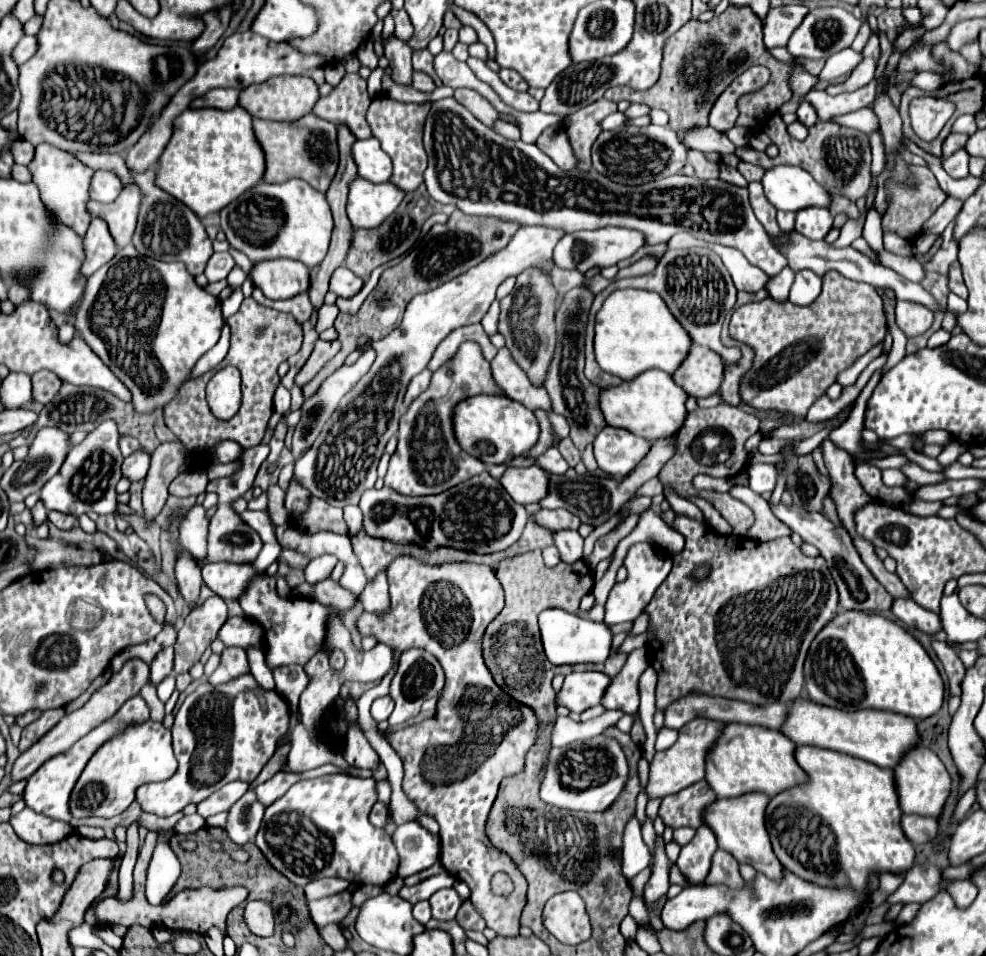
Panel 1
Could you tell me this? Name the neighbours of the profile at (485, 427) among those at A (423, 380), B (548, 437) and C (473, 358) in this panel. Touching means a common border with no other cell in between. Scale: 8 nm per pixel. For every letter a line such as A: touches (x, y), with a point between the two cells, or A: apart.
A: apart
B: touches (539, 432)
C: touches (454, 426)

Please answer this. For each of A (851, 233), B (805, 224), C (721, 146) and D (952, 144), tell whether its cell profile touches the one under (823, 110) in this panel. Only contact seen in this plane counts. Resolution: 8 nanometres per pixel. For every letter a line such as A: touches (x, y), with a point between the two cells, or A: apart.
A: apart
B: apart
C: apart
D: apart

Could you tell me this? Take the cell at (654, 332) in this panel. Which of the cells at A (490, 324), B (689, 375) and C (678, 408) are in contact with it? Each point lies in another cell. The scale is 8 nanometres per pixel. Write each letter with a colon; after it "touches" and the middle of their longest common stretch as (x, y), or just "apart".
A: apart
B: touches (683, 360)
C: touches (646, 371)

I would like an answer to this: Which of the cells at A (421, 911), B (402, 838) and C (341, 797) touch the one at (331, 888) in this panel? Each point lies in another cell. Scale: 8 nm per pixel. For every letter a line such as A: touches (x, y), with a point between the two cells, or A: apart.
A: apart
B: apart
C: touches (328, 876)

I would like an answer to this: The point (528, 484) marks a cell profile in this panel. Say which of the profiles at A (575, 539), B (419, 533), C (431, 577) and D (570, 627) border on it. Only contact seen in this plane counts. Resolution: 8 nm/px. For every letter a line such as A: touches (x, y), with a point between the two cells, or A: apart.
A: apart
B: touches (509, 494)
C: apart
D: apart

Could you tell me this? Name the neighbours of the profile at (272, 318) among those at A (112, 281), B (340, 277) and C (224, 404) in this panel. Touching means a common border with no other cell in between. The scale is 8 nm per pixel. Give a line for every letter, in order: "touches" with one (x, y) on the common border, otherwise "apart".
A: touches (175, 394)
B: apart
C: touches (240, 392)

